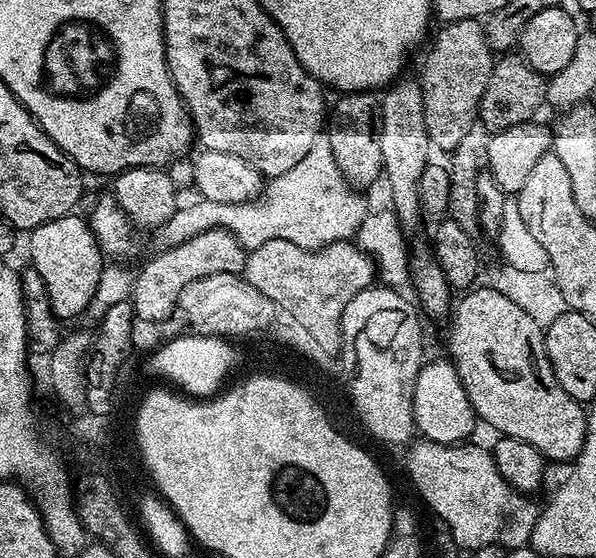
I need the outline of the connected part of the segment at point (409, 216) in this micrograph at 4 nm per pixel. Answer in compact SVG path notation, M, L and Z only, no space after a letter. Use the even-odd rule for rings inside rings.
M397 80L387 86L380 97L382 107L382 174L390 179L391 198L393 205L391 211L396 214L401 226L410 231L419 221L422 221L420 211L420 196L418 195L418 179L422 179L422 171L430 163L430 155L434 150L430 139L426 135L426 115L422 115L422 91L419 80Z

